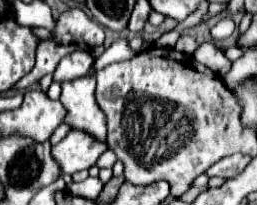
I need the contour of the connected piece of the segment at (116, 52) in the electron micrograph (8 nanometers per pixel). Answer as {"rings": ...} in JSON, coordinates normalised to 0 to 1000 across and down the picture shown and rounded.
{"rings":[[[455,190],[455,200],[432,210],[432,229],[416,229],[416,239],[401,249],[401,268],[385,268],[385,278],[370,288],[370,346],[401,337],[401,327],[416,327],[416,317],[432,317],[432,307],[447,307],[447,298],[510,288],[525,259],[533,259],[533,249],[518,249],[518,239],[502,229],[502,200],[494,200],[494,190]]]}

